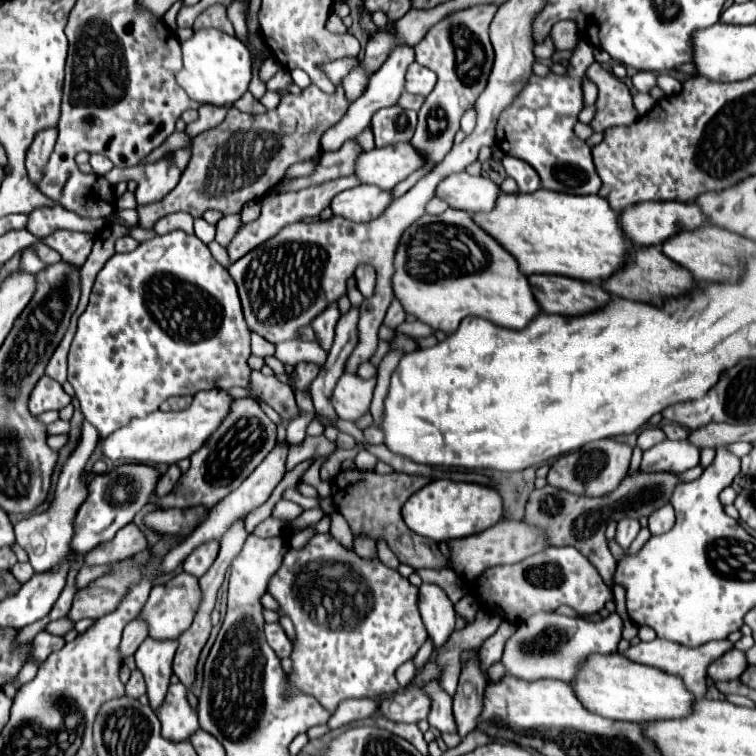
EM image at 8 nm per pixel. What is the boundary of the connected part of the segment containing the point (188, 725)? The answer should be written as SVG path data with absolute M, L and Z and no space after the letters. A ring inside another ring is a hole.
M169 684L167 696L159 710L155 710L161 722L161 734L167 740L187 740L197 728L197 712L187 702L187 688L183 684Z

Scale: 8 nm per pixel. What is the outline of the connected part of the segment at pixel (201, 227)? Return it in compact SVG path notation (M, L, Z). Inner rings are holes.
M203 218L201 220L195 220L195 236L201 240L201 242L205 242L205 244L209 244L213 238L215 238L215 226L213 224L207 224Z

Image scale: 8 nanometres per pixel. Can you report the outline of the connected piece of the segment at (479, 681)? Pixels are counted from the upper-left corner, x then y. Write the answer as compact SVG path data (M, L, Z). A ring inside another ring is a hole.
M475 654L475 662L471 662L471 666L461 668L459 686L453 696L453 714L455 714L457 730L461 738L465 738L469 732L475 730L477 716L483 710L485 686L487 686L487 676L481 670L479 654Z

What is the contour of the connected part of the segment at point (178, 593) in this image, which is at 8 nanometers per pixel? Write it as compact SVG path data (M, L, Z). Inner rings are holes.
M187 572L177 574L163 586L161 594L157 594L157 586L155 586L151 590L151 596L145 608L141 610L141 618L149 624L149 636L163 640L163 638L177 638L179 634L183 634L183 630L191 626L195 610L199 608L199 602L201 602L199 578L195 578L193 574L187 574Z

